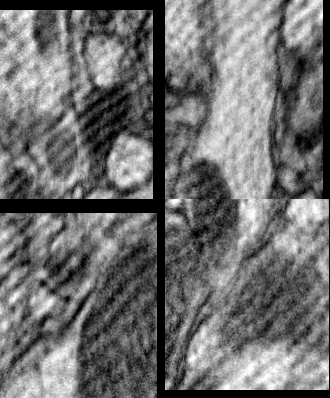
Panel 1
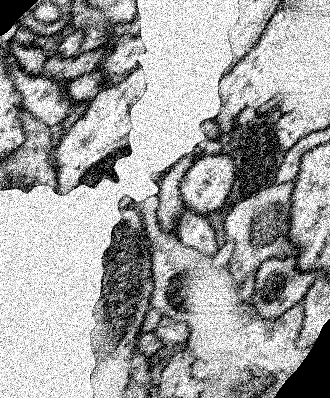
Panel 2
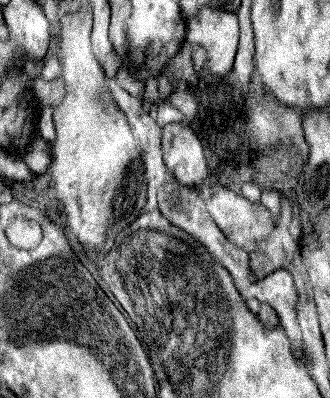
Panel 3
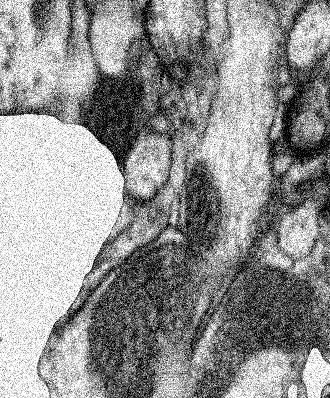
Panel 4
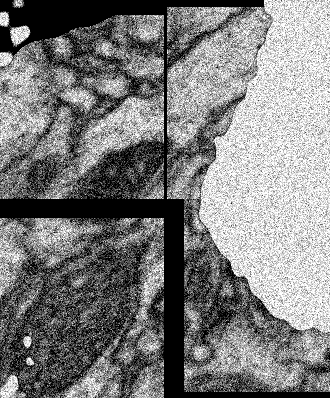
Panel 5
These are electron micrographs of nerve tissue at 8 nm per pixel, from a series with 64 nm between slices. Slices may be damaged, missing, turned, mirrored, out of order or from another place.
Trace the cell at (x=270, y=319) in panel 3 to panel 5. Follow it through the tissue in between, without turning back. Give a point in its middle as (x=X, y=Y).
(x=125, y=354)

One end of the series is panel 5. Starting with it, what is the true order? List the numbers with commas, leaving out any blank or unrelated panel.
5, 2, 1, 4, 3

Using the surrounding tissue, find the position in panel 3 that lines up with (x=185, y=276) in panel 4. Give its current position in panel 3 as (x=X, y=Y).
(x=136, y=267)

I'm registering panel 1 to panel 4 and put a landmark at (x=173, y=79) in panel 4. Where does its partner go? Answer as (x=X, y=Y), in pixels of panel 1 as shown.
(x=170, y=87)

